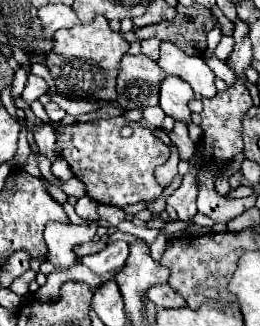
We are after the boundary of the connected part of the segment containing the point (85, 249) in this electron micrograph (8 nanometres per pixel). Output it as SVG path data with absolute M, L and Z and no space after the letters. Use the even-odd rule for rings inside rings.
M92 240L92 242L86 242L86 244L78 244L76 248L74 248L74 254L78 256L78 258L82 258L82 256L88 256L88 254L94 254L94 252L100 252L100 250L104 250L106 248L106 244L102 242L102 240Z

